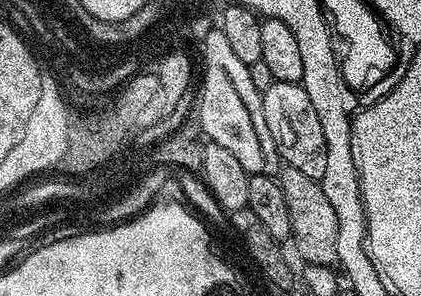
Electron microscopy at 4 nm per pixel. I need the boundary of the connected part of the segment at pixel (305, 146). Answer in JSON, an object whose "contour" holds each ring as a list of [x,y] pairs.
{"contour":[[[274,81],[272,88],[262,91],[262,103],[264,121],[268,124],[268,132],[272,132],[279,159],[297,171],[321,180],[324,176],[324,167],[328,165],[328,156],[324,132],[320,128],[320,116],[316,116],[316,108],[312,108],[308,92],[304,92],[302,85],[296,82]]]}

